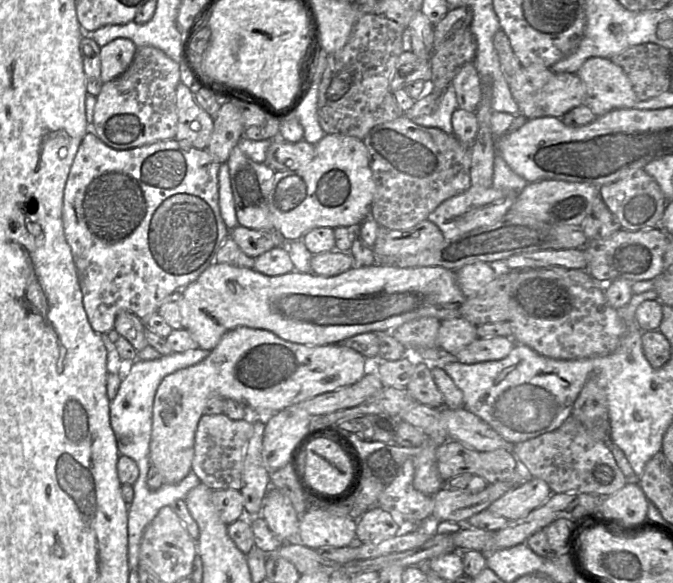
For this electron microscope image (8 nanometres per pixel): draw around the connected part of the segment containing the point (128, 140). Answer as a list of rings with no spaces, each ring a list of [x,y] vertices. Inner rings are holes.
[[[151,46],[136,49],[132,63],[114,80],[104,83],[93,114],[92,131],[116,150],[130,150],[158,141],[174,139],[177,132],[176,88],[180,65]]]

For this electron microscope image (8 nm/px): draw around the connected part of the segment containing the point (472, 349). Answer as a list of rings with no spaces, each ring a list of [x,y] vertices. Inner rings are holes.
[[[508,337],[477,338],[451,359],[464,364],[500,360],[511,352],[515,344]]]

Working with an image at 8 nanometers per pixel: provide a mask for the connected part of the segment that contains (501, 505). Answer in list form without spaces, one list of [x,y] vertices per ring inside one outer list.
[[[527,478],[491,503],[487,510],[513,521],[526,516],[551,495],[552,491],[547,482],[539,478]]]

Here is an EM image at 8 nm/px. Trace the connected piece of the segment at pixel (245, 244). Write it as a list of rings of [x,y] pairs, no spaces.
[[[237,225],[229,233],[239,248],[255,259],[266,251],[278,246],[278,235],[268,231],[254,230]]]

